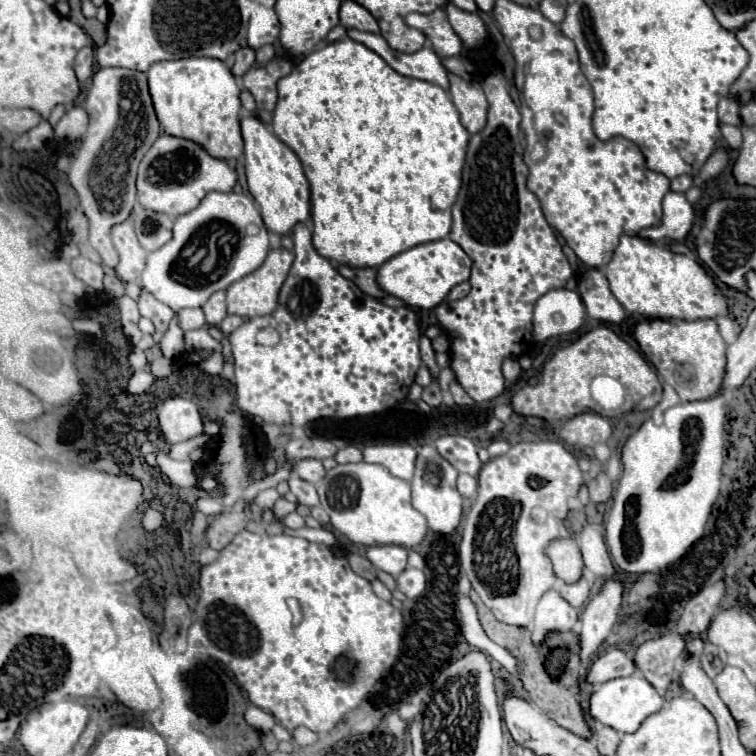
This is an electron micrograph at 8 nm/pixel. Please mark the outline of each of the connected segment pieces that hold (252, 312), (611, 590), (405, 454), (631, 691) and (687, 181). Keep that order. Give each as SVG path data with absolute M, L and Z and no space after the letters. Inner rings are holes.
M277 248L277 250L269 250L265 262L251 274L243 276L241 280L233 282L227 288L227 312L229 314L237 314L241 318L253 318L253 316L267 316L277 308L277 294L281 284L287 278L287 272L293 264L293 254L285 248Z
M611 578L603 586L603 590L583 608L581 612L581 662L587 666L591 664L591 654L599 650L599 646L605 642L605 638L611 634L613 624L617 622L621 596L625 590L625 580Z
M377 444L363 450L363 460L373 464L383 464L393 476L411 480L415 472L417 450L409 444Z
M635 672L631 676L607 680L599 688L595 688L591 694L591 702L589 702L589 714L597 722L611 726L621 736L625 736L625 734L633 734L643 724L643 720L647 716L659 712L661 706L663 706L663 698L655 692L655 688L651 684L647 684L647 680L643 680L643 674Z
M681 174L681 176L671 180L671 190L675 190L675 192L687 192L691 188L691 184L693 184L693 178L689 174Z

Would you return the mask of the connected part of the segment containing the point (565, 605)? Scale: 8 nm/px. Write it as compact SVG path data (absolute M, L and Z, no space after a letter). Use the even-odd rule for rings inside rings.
M549 590L535 612L531 638L539 646L551 632L569 632L579 620L579 610L575 610L567 600L563 600L555 590Z

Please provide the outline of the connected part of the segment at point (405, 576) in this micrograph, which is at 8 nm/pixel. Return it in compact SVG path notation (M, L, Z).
M405 568L397 576L397 586L407 598L417 598L425 590L425 574L417 568Z

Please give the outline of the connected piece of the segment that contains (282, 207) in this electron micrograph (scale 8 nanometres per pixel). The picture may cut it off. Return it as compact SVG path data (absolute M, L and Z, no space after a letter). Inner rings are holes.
M243 116L239 124L245 142L245 174L247 174L249 192L259 204L259 212L265 226L279 236L289 234L289 230L297 222L309 220L309 210L311 210L309 182L303 174L301 162L295 156L295 152L287 144L283 144L275 134L271 134L259 118Z

